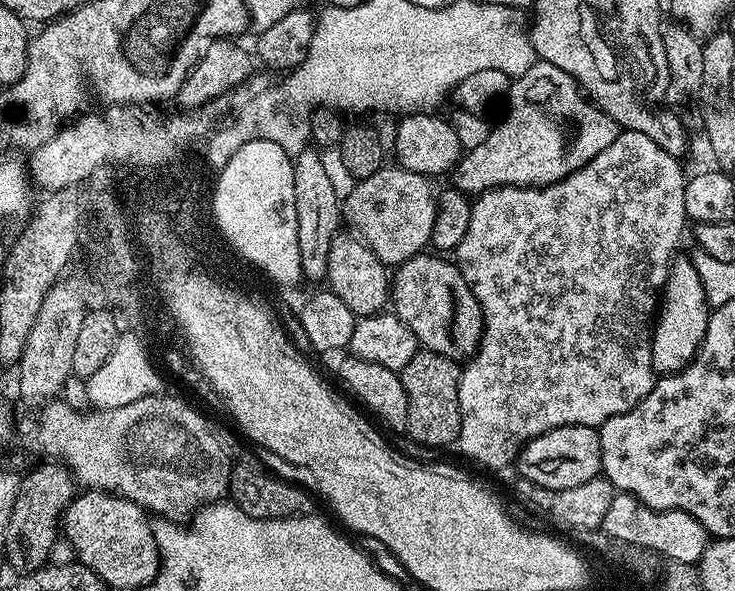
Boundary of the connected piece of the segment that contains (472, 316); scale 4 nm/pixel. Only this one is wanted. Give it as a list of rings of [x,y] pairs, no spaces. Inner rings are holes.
[[[421,254],[402,262],[390,276],[390,308],[395,316],[410,330],[427,351],[448,356],[457,362],[475,356],[484,332],[484,315],[460,269],[451,259],[440,254]]]

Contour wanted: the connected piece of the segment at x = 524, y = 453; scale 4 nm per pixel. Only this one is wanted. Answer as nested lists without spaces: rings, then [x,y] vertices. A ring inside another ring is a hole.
[[[562,426],[534,438],[520,450],[519,475],[555,494],[570,490],[570,486],[582,486],[582,482],[597,479],[602,472],[602,446],[600,433],[590,426]]]

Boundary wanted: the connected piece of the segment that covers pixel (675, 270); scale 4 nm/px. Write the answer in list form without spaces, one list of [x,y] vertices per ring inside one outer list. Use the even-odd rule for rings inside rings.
[[[677,255],[668,270],[668,280],[662,289],[654,321],[652,366],[657,373],[681,372],[695,358],[708,329],[709,315],[710,305],[702,286],[702,278],[698,278],[698,270],[694,270],[687,255]]]

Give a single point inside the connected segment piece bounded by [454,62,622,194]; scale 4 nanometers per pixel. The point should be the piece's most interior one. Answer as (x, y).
(550, 129)

